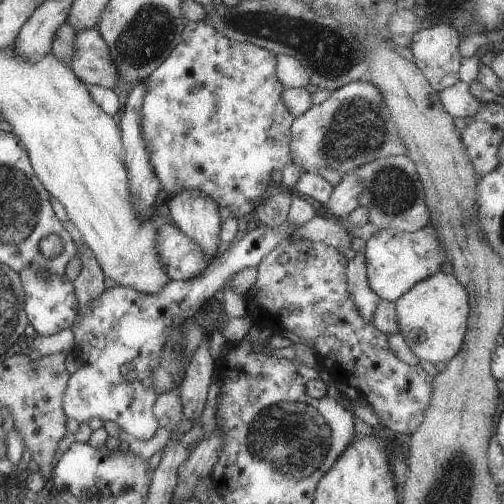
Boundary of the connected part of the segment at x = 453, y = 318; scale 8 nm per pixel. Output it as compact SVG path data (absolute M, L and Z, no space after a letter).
M436 271L417 282L395 303L399 332L419 360L445 362L458 354L466 336L469 310L469 294L462 283L451 274Z

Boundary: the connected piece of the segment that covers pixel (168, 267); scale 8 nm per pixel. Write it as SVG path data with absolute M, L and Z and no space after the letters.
M158 223L158 252L168 276L187 281L200 276L210 266L211 258L203 248L186 236L175 224Z

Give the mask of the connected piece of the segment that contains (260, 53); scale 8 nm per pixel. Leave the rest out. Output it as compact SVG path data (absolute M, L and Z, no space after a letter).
M187 21L182 33L182 40L172 50L170 56L159 64L159 67L147 78L147 93L142 105L142 122L144 138L151 152L151 163L161 182L162 190L168 195L176 194L180 189L202 191L204 195L215 200L219 206L226 206L236 218L251 218L256 205L263 199L262 194L272 184L272 172L282 171L284 166L293 160L289 142L291 141L291 124L295 119L282 100L282 91L286 88L276 76L276 55L269 50L257 47L252 43L239 43L227 39L221 32L204 22Z

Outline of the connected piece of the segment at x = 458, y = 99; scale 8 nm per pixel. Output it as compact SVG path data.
M459 80L451 87L441 90L439 97L446 112L452 118L467 119L474 116L483 107L483 103L470 93L470 84L465 81Z

